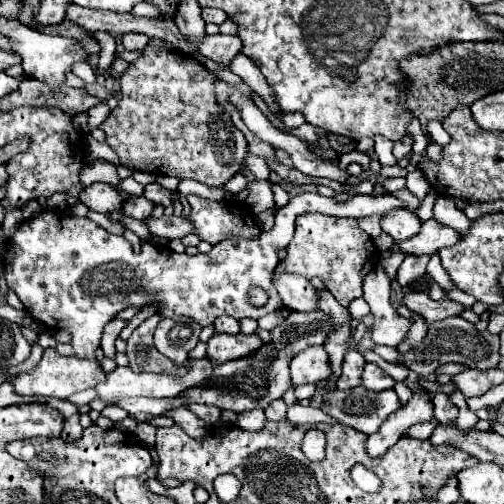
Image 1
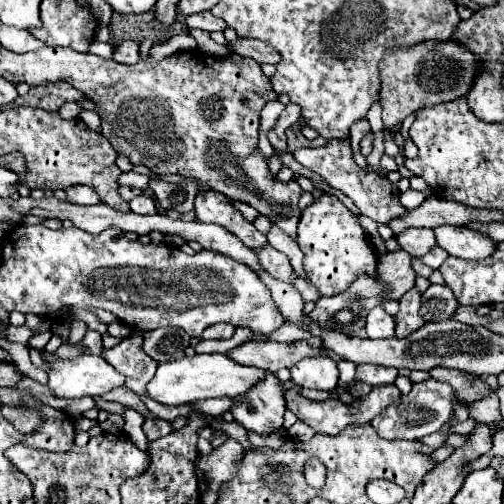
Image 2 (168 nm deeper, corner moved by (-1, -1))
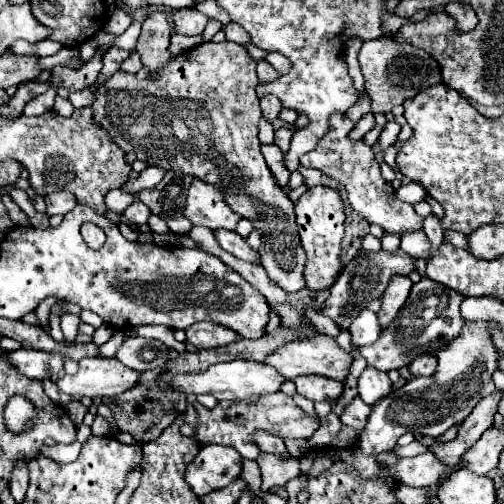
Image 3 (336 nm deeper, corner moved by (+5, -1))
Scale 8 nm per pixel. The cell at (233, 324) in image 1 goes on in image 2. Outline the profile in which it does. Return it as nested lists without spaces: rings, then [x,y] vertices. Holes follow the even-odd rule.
[[[216,323],[202,333],[202,339],[230,339],[234,335],[234,329],[236,327],[230,323]]]

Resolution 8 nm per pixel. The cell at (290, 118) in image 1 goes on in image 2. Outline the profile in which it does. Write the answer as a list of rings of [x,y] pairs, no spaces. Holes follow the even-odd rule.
[[[290,103],[285,107],[276,125],[267,133],[267,138],[275,149],[287,151],[287,143],[277,143],[277,137],[285,137],[285,130],[298,123],[301,116],[301,108],[298,105]]]

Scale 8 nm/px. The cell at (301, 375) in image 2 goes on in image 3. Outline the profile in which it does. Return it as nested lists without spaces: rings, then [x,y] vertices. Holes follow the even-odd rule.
[[[304,375],[304,377],[296,377],[292,379],[296,385],[298,395],[310,399],[310,401],[334,401],[340,397],[340,393],[344,391],[344,385],[332,379],[324,379],[324,377],[316,377],[316,375]]]

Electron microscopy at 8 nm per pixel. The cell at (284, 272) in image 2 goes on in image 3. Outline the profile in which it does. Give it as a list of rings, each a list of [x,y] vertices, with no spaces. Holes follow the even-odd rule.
[[[214,229],[212,233],[214,233],[214,237],[216,237],[218,245],[220,245],[224,251],[232,253],[234,257],[244,259],[244,261],[250,261],[250,263],[256,259],[256,251],[254,251],[254,249],[250,249],[250,245],[246,243],[246,239],[242,239],[236,231],[228,231],[228,229]]]

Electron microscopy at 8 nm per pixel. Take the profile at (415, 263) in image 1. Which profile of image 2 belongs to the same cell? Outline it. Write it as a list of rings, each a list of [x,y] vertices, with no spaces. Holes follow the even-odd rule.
[[[434,245],[426,255],[420,257],[420,261],[432,269],[438,269],[446,257],[448,257],[448,253],[444,249],[438,249],[438,245]]]

